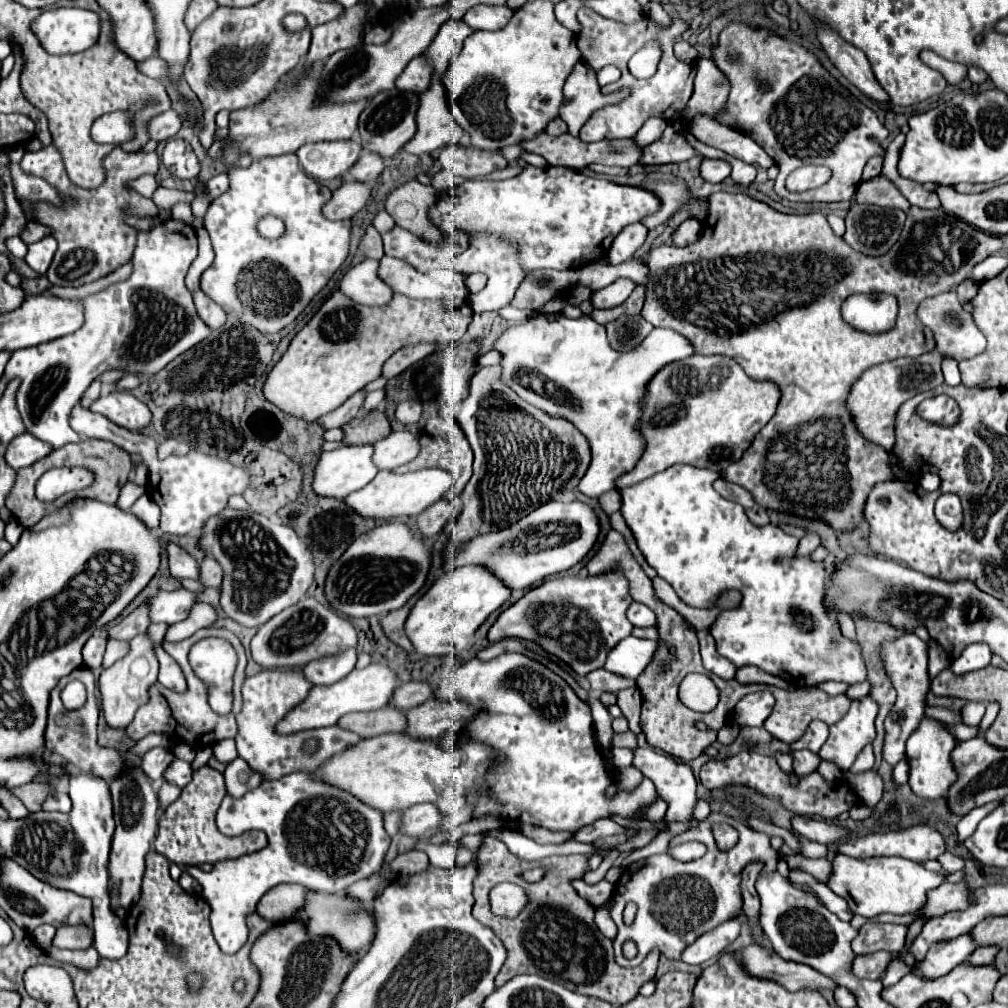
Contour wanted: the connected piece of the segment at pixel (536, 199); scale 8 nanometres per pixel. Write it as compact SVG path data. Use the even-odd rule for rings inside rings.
M527 165L523 173L517 177L505 179L505 181L481 181L481 179L471 179L459 185L451 195L439 197L437 205L429 211L429 217L433 219L435 225L449 233L457 233L461 229L465 231L477 231L477 233L489 233L491 237L475 237L469 245L469 249L457 257L451 259L451 263L445 263L445 255L441 247L433 247L425 243L423 239L417 239L409 231L401 227L393 227L391 231L383 233L383 243L385 243L385 255L403 259L411 263L417 271L429 271L429 269L453 269L457 273L475 273L481 271L489 277L487 287L469 299L471 307L475 311L497 311L505 307L514 297L515 291L527 271L533 269L577 269L581 265L599 261L605 257L609 251L615 235L631 225L639 223L647 215L653 215L661 209L661 203L657 203L657 197L647 197L647 191L641 191L639 187L631 185L617 185L607 179L593 179L577 173L575 169L567 167L545 167L537 169Z

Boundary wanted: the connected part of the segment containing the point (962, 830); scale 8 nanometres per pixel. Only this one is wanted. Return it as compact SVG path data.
M997 801L987 803L987 805L983 805L983 807L973 809L971 813L967 813L965 817L959 819L959 823L957 823L957 835L959 835L959 841L961 841L961 843L965 841L965 837L969 837L969 835L975 831L977 823L979 823L979 821L985 817L985 813L989 813L995 805L997 805Z

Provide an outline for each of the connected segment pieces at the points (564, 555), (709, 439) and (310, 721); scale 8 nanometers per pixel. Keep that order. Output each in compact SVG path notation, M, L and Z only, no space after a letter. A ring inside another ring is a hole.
M551 501L535 509L521 521L513 523L505 531L481 535L469 541L463 549L453 551L447 569L455 569L467 563L481 563L489 567L497 577L501 577L503 583L511 589L525 591L541 585L545 577L563 573L577 565L593 549L599 533L599 517L591 505L581 501Z
M691 355L683 361L669 363L653 377L647 391L647 405L641 417L641 431L647 439L647 451L643 453L637 467L617 481L617 489L653 477L673 463L689 463L713 471L729 467L743 457L759 429L763 429L771 421L781 399L781 387L777 387L777 383L749 379L745 371L741 371L741 365L727 355Z
M369 663L365 669L355 669L339 683L333 683L329 687L313 687L309 697L297 705L293 711L287 713L287 717L277 725L277 731L291 733L291 731L303 731L303 729L315 729L315 727L329 727L335 725L343 715L353 711L373 711L381 709L391 703L393 693L397 689L397 673L381 663Z

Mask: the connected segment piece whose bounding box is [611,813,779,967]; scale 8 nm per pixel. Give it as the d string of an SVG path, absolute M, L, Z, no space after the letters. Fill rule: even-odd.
M709 813L707 819L699 821L697 827L677 835L669 845L679 845L679 843L687 843L687 841L703 843L707 847L707 855L703 855L701 859L689 861L689 863L679 863L677 859L673 859L667 853L653 855L653 857L639 861L635 867L629 867L627 871L623 871L621 879L617 881L611 917L617 925L617 937L613 941L615 961L621 967L639 965L653 947L659 947L661 953L667 955L669 959L679 959L681 951L689 943L693 943L699 935L703 935L705 931L711 931L715 925L719 925L735 915L741 915L741 889L739 889L741 869L749 861L759 859L759 861L765 861L763 871L775 871L775 865L779 859L779 853L769 845L769 837L765 833L757 833L743 821L737 821L723 813ZM713 823L729 823L731 827L735 827L739 831L739 841L733 849L729 849L729 851L717 849L713 835L711 835ZM627 903L637 905L637 917L631 927L627 927L621 919L623 907ZM625 939L633 939L637 943L639 953L635 959L623 957L621 945Z

